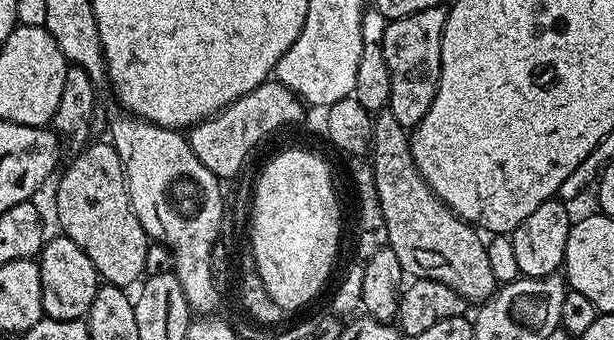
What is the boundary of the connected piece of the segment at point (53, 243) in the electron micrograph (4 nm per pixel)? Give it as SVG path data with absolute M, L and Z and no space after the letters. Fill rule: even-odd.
M55 234L55 239L47 238L36 262L40 269L40 293L42 294L42 314L56 321L85 320L92 301L100 286L98 270L88 261L88 253L76 245L67 235Z

